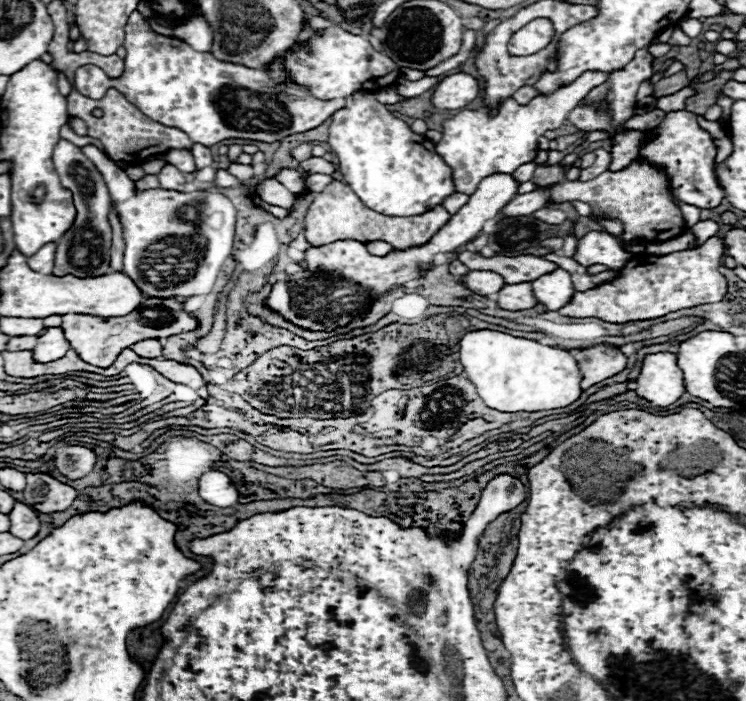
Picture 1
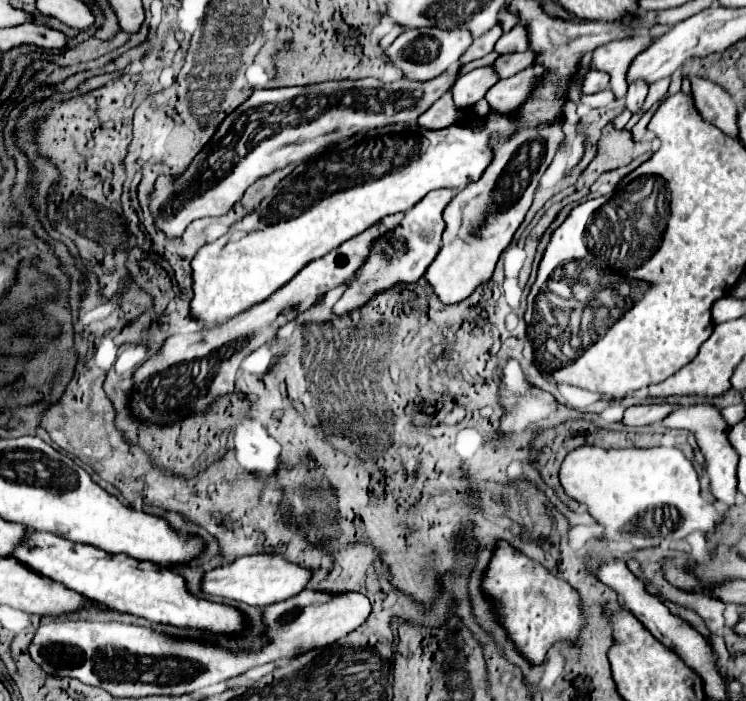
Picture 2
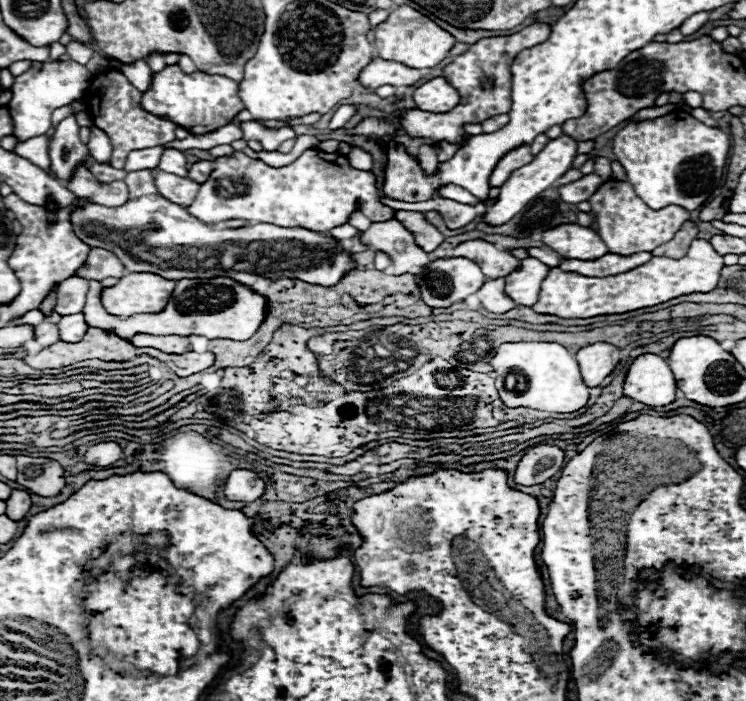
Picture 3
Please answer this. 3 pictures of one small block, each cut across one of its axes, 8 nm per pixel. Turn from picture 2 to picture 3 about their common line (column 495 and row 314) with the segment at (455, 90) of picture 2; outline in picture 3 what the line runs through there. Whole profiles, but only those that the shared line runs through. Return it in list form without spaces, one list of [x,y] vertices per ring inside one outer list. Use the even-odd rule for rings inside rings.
[[[78,312],[78,314],[70,314],[70,316],[62,316],[62,320],[58,322],[58,330],[60,330],[60,340],[76,342],[76,340],[84,338],[88,324],[86,324],[82,312]]]

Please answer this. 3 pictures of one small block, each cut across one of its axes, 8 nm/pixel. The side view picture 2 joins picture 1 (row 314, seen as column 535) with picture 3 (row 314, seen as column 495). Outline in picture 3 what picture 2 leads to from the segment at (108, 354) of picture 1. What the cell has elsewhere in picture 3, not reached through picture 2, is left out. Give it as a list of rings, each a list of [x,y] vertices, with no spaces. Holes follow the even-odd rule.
[[[212,278],[212,280],[180,280],[176,284],[176,290],[168,302],[168,306],[158,314],[140,314],[132,320],[122,320],[120,316],[112,316],[102,308],[100,302],[100,290],[102,284],[98,280],[90,282],[86,306],[84,306],[84,318],[88,326],[104,328],[114,334],[118,334],[124,340],[130,340],[134,334],[178,334],[178,336],[206,336],[210,340],[216,338],[228,338],[228,340],[248,340],[256,334],[260,324],[266,320],[266,302],[268,298],[256,294],[248,286],[232,280],[232,278]]]

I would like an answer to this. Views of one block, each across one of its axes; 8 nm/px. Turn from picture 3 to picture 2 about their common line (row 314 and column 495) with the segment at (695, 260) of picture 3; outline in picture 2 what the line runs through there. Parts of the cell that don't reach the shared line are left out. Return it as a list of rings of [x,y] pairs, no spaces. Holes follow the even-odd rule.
[[[506,542],[498,544],[490,568],[482,580],[482,588],[496,600],[510,638],[532,664],[544,662],[546,654],[558,640],[576,640],[580,628],[584,626],[578,592],[566,580],[550,574],[546,568],[516,552]]]

